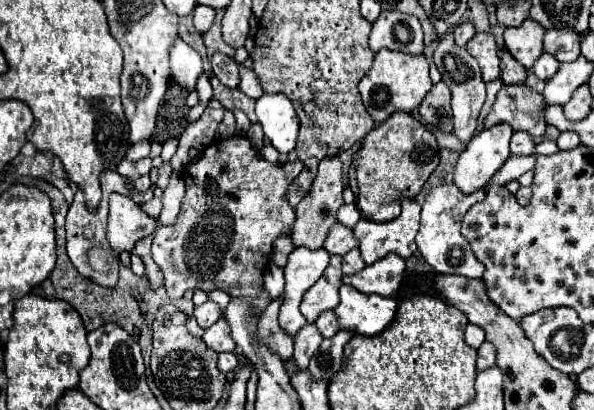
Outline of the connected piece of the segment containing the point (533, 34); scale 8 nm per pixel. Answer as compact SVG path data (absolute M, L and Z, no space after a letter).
M527 18L517 28L505 28L503 40L509 54L529 70L533 62L543 54L543 36L545 28L539 22Z

